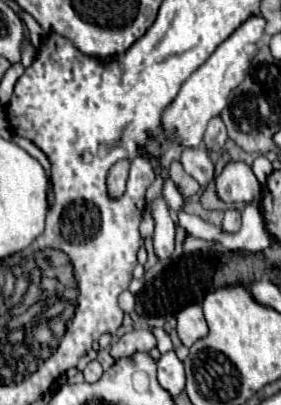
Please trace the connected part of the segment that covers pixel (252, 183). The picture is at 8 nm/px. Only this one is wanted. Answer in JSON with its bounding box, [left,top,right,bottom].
[216,161,260,203]

